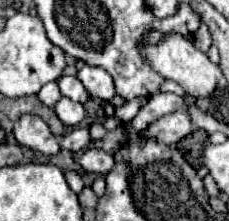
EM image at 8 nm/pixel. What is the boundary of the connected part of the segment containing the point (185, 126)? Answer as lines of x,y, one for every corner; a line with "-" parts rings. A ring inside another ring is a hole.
178,110
178,112
172,112
170,116
164,116
162,120
154,122
148,130
146,130
146,136
162,142
162,144
168,144
168,146
176,146
184,136
192,134
196,130
196,126
192,124
190,120
190,114
186,110

